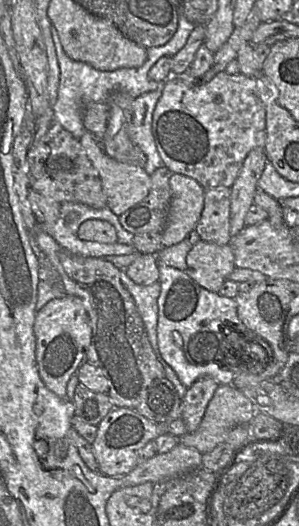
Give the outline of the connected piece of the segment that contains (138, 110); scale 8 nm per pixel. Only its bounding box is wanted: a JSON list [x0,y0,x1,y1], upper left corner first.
[129,87,164,175]

